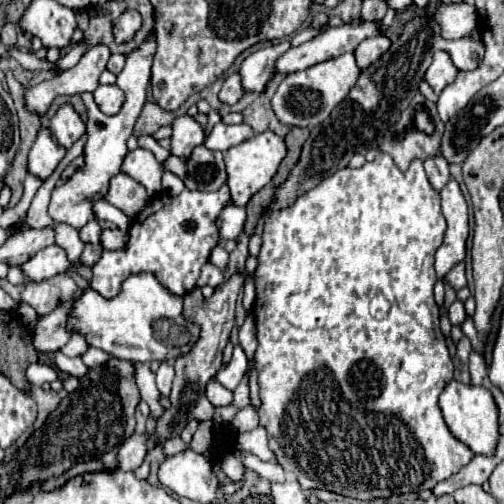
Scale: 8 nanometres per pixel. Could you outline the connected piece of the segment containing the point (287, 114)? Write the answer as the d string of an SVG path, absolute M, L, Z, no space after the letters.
M345 53L337 59L317 63L305 71L289 73L281 81L281 85L277 87L277 93L271 99L273 111L283 125L313 129L321 121L325 121L329 117L329 113L349 95L349 89L353 89L353 85L357 83L359 73L361 73L361 69L357 67L353 53Z

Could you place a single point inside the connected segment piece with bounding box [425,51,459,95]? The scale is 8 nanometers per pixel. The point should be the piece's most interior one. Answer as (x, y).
(442, 72)

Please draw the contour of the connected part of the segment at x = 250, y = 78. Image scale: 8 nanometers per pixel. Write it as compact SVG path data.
M283 41L279 45L269 45L269 47L263 47L255 53L251 53L243 65L241 65L241 85L243 85L243 91L247 93L261 93L265 83L269 81L269 77L273 75L275 71L275 61L277 57L281 57L281 53L285 53L289 49L289 43Z

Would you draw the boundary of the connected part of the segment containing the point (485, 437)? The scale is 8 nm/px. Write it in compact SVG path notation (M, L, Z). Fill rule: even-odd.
M451 381L445 391L439 397L439 405L445 417L445 423L449 431L465 443L475 455L493 455L497 449L497 437L499 437L499 421L497 421L497 405L493 395L485 387L475 385L463 385L457 381Z

